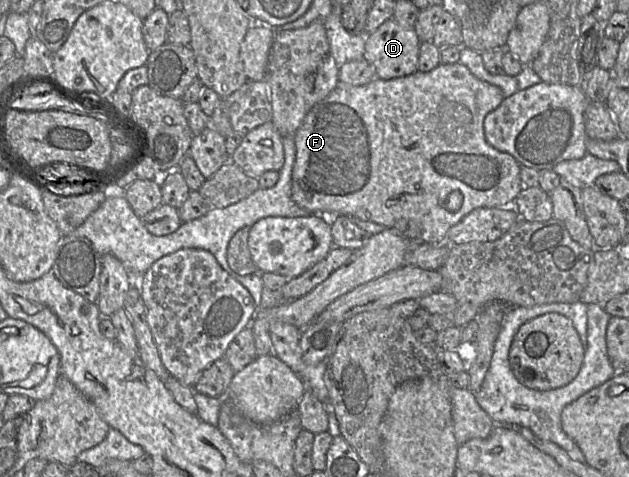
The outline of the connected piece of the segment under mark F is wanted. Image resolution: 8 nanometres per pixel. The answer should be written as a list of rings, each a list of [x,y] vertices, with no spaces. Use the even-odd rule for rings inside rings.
[[[460,62],[439,64],[429,72],[416,71],[408,76],[383,80],[375,77],[368,84],[349,86],[339,83],[324,99],[317,102],[305,115],[294,134],[295,161],[292,168],[292,199],[301,208],[312,214],[346,215],[361,221],[382,225],[386,229],[396,229],[409,241],[423,241],[441,244],[451,227],[459,223],[472,210],[480,207],[498,208],[513,204],[524,187],[520,178],[520,164],[508,153],[492,147],[485,138],[485,116],[495,110],[504,100],[502,90],[478,79]]]

